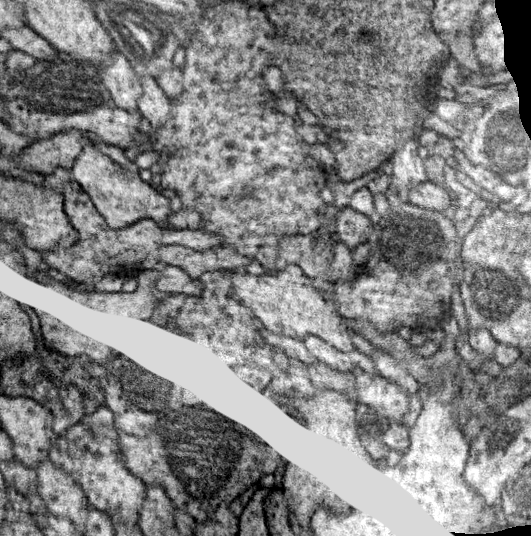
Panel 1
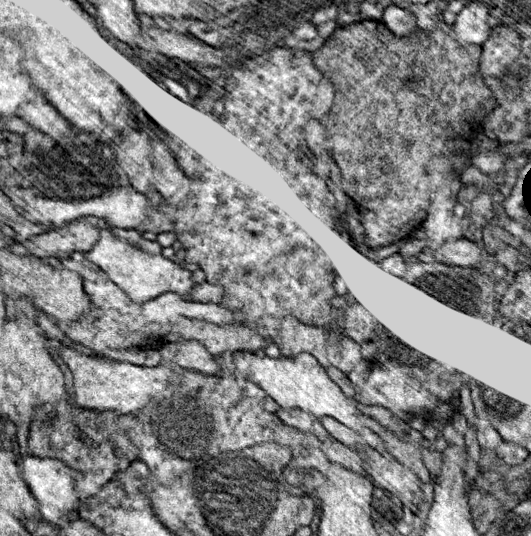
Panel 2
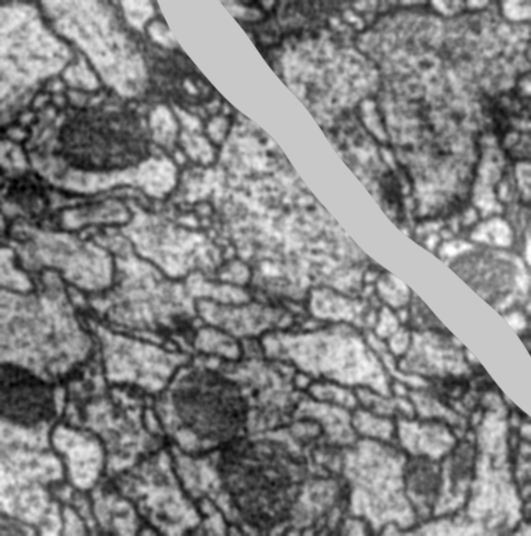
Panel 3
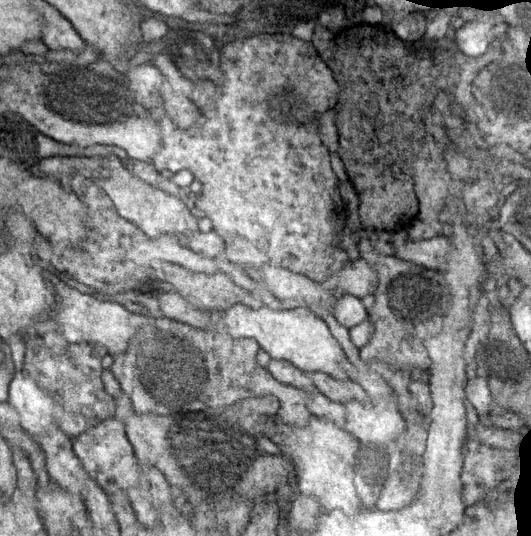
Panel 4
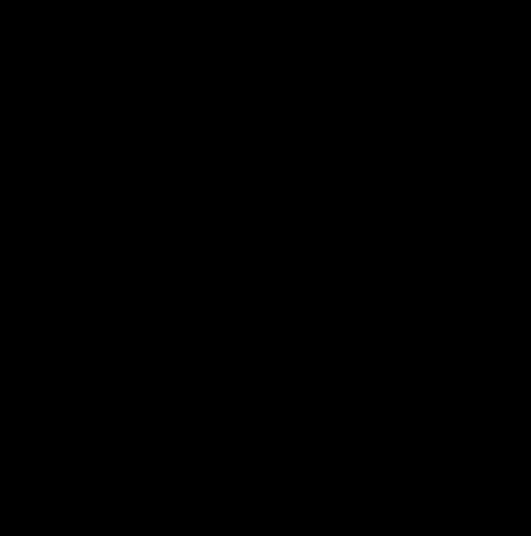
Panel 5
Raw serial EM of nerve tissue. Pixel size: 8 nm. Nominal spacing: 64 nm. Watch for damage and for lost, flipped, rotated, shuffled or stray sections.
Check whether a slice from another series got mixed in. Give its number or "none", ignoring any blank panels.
none

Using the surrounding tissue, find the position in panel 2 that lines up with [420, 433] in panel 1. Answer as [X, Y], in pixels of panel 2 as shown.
[433, 524]

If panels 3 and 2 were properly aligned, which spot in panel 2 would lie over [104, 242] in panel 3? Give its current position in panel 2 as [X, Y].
[73, 267]

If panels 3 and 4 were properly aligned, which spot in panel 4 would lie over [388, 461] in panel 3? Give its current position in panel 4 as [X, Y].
[341, 448]

